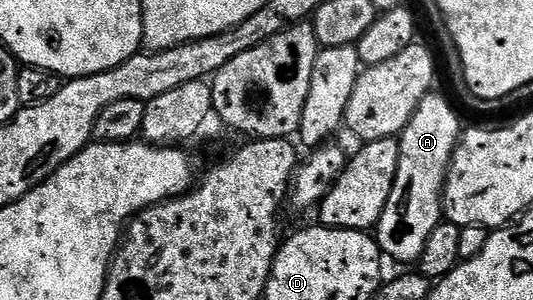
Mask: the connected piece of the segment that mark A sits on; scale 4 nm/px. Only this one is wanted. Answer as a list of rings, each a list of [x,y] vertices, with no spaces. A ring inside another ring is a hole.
[[[431,91],[416,107],[410,122],[398,137],[400,147],[400,163],[396,167],[396,183],[392,183],[392,195],[388,195],[388,203],[380,215],[376,226],[376,240],[379,249],[387,258],[394,261],[417,262],[418,256],[424,251],[424,243],[428,243],[428,235],[436,231],[436,227],[444,219],[442,212],[442,189],[446,186],[446,173],[450,170],[450,160],[458,146],[458,141],[464,132],[464,124],[458,118],[456,110],[450,106],[446,97],[441,97],[438,91]]]

